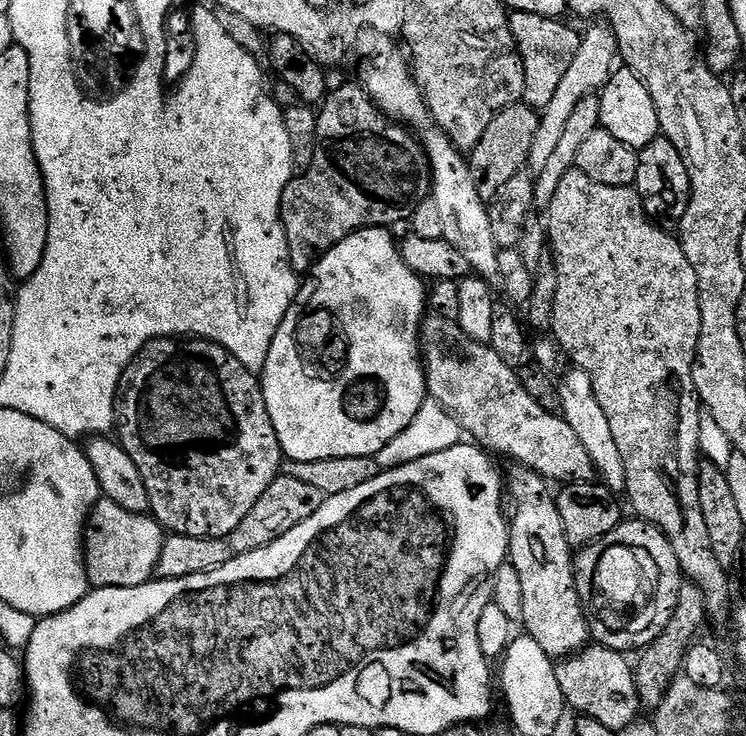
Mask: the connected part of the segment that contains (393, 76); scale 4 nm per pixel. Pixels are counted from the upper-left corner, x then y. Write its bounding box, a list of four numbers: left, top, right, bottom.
[362,60,498,278]

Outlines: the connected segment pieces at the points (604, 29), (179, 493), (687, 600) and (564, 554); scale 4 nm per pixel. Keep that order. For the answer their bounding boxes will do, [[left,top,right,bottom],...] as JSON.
[[527,22,618,174],[114,338,284,540],[634,582,708,710],[506,466,589,658]]

